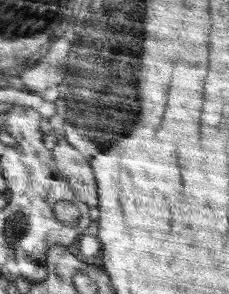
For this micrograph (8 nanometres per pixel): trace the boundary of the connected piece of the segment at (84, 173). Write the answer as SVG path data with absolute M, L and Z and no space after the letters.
M58 141L52 149L56 151L56 167L63 172L76 199L86 203L88 207L99 206L99 187L95 180L95 172L90 161L71 143Z

